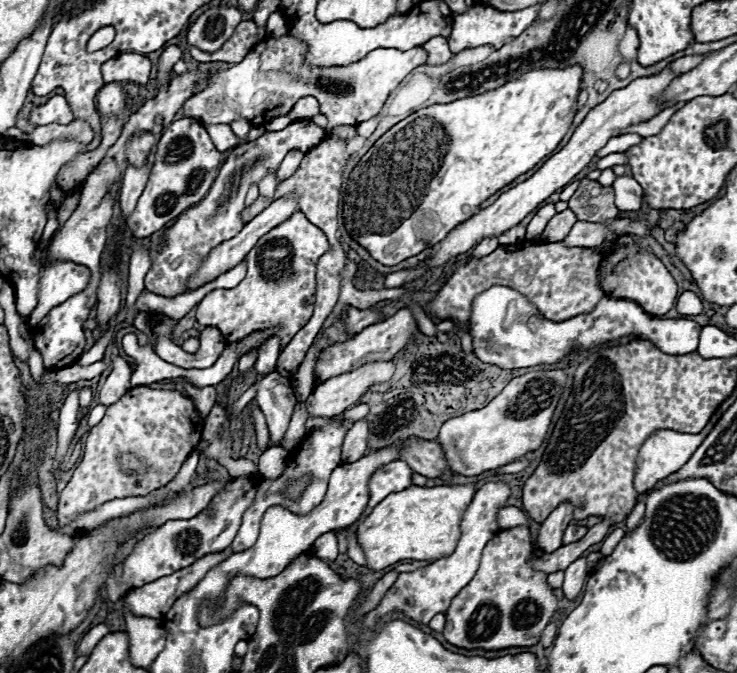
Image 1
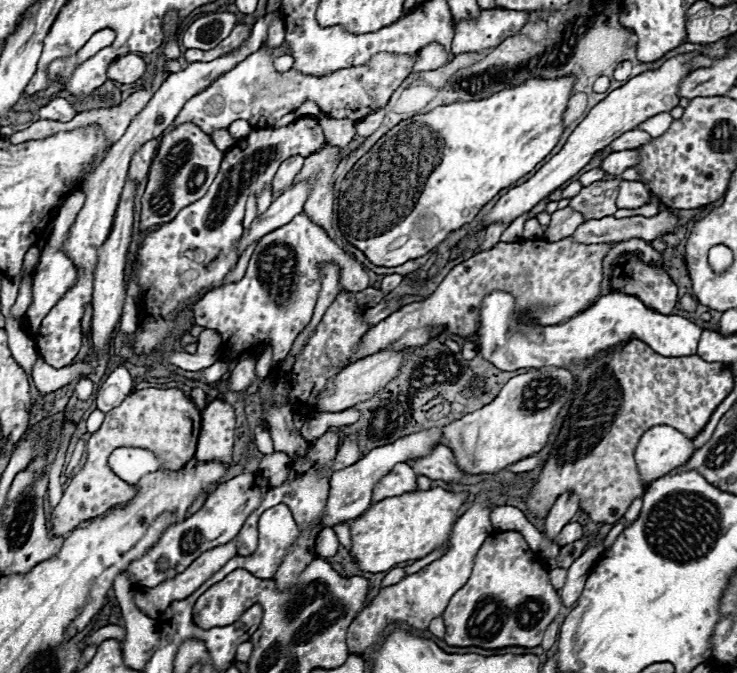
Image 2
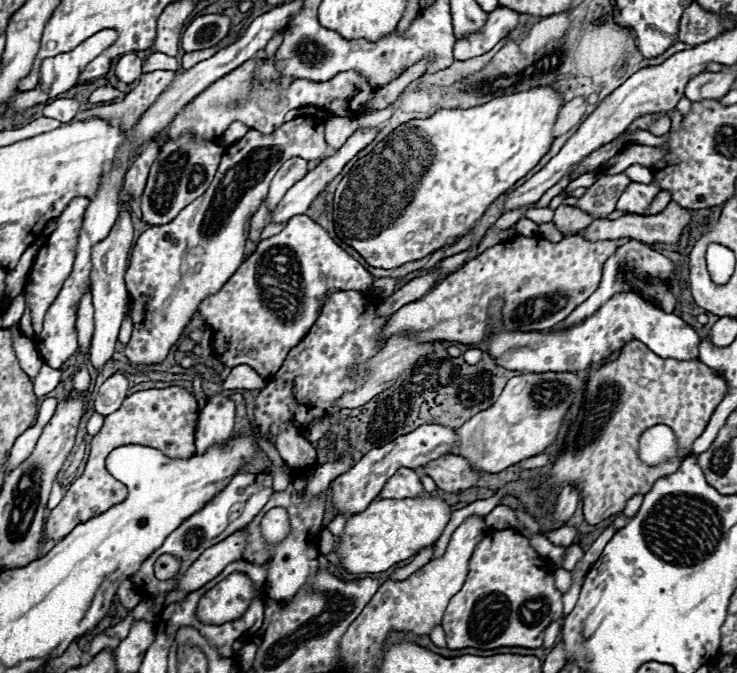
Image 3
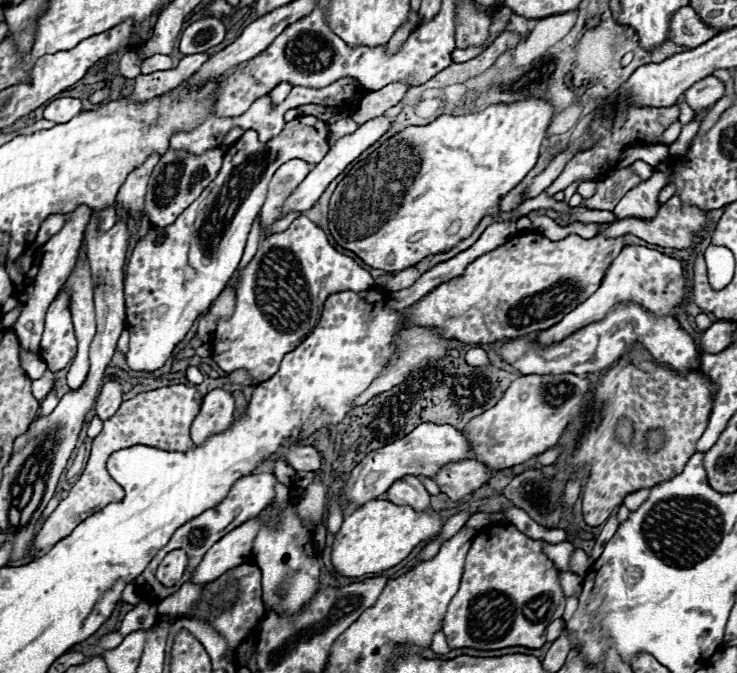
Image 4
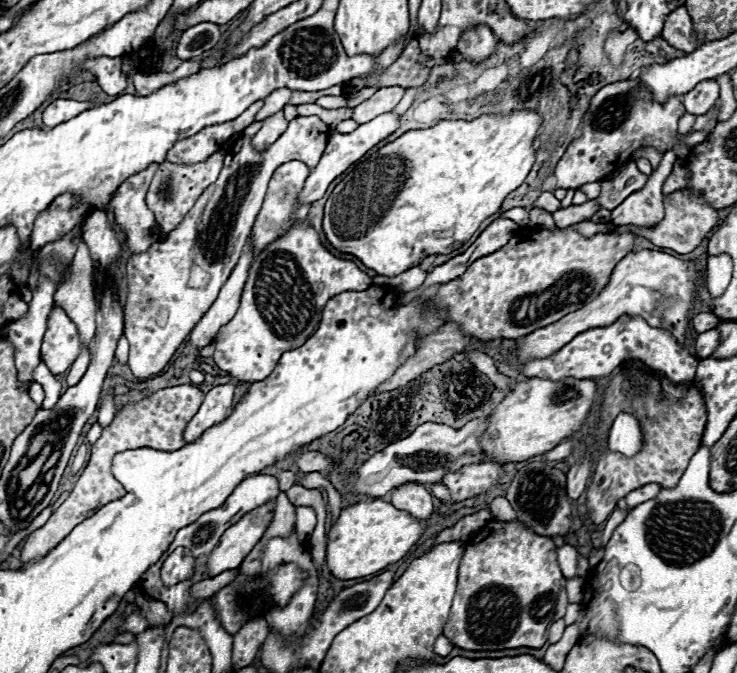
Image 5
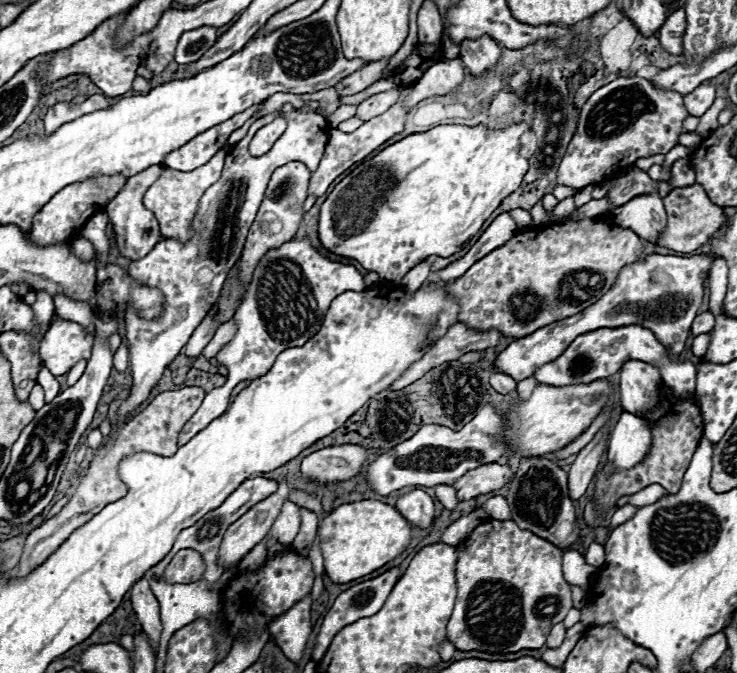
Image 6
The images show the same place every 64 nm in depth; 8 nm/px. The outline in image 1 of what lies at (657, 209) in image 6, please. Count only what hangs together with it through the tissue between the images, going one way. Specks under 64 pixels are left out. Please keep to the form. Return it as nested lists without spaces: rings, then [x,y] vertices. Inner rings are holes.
[[[618,176],[612,186],[616,192],[618,210],[640,210],[644,204],[644,190],[632,176]]]

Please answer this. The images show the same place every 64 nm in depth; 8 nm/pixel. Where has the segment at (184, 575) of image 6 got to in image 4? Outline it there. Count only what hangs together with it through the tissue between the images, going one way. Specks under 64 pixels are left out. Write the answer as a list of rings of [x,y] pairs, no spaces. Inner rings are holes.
[[[180,548],[176,552],[166,554],[166,558],[158,566],[156,576],[158,576],[160,583],[170,587],[184,576],[186,568],[188,568],[188,556],[184,556],[184,550]]]

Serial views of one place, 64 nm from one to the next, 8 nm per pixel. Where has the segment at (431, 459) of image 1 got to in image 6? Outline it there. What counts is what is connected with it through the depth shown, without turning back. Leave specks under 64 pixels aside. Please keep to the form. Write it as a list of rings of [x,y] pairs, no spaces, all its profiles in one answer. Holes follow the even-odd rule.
[[[484,464],[480,468],[474,468],[472,472],[466,472],[452,486],[456,488],[460,500],[470,500],[480,494],[500,490],[504,484],[510,482],[510,478],[512,470],[506,464]]]

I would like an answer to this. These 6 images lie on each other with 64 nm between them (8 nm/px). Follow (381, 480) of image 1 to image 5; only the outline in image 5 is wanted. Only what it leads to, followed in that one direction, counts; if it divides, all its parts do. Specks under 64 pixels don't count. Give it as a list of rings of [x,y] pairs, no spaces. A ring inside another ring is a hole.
[[[402,484],[392,492],[392,504],[398,510],[408,512],[410,516],[418,520],[428,520],[434,506],[432,506],[432,494],[426,492],[420,484]]]

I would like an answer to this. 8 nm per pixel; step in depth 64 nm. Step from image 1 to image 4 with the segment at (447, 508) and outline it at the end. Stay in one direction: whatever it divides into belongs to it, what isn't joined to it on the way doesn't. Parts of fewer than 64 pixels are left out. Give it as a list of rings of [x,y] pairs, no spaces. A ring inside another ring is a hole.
[[[370,500],[344,516],[340,530],[332,542],[332,566],[340,576],[358,578],[364,574],[378,574],[400,564],[414,546],[436,536],[440,530],[440,514],[436,510],[416,512],[410,506],[396,506],[388,500]]]

